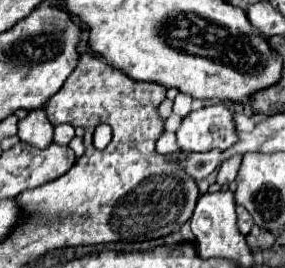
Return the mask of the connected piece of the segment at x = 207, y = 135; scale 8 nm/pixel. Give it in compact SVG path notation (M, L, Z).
M224 104L194 110L182 120L176 138L186 152L208 152L212 148L228 150L238 142L234 114Z

